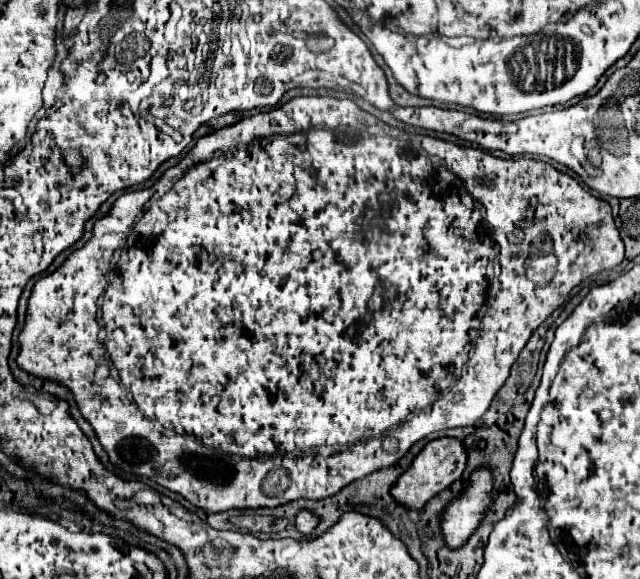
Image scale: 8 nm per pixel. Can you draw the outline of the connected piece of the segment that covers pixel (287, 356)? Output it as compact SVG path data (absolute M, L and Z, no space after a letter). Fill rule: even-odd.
M296 96L296 98L292 98L292 100L288 100L288 102L284 102L284 104L282 104L282 106L280 106L280 108L274 108L274 110L270 110L270 112L260 112L260 114L254 114L254 116L248 116L248 118L242 118L242 120L238 120L238 126L236 126L236 124L232 124L232 126L226 126L226 128L220 128L220 130L214 130L214 132L212 132L212 134L208 134L208 136L204 136L204 138L200 138L200 140L198 140L198 144L196 144L196 146L194 146L194 148L192 148L192 150L190 150L190 154L188 154L188 156L186 156L186 158L182 158L182 162L180 162L180 164L178 164L178 166L174 166L174 168L170 168L170 170L169 170L169 169L167 169L167 170L166 170L166 171L165 171L165 172L164 172L164 174L163 174L163 175L162 175L162 176L161 176L161 177L160 177L160 179L159 179L159 180L158 180L158 181L157 181L157 182L156 182L156 183L155 183L155 184L154 184L154 185L153 185L153 186L152 186L152 187L151 187L151 188L150 188L150 189L147 189L147 190L146 190L146 189L143 189L143 190L138 190L138 192L126 192L126 194L122 194L122 196L120 196L120 198L118 198L118 200L116 200L116 202L114 202L114 204L112 204L112 208L110 208L110 212L108 212L108 214L106 214L106 216L102 216L102 218L98 218L98 220L96 220L96 222L94 222L94 226L92 226L92 236L90 236L90 240L88 240L88 242L86 242L86 244L84 244L84 246L82 246L82 248L80 248L80 250L74 250L74 252L72 252L72 254L70 254L70 256L68 256L68 258L66 258L66 262L64 262L64 264L62 264L62 266L60 266L60 268L56 268L56 270L54 270L54 272L52 272L52 274L48 274L48 276L42 276L42 278L40 278L40 280L38 280L38 282L36 282L36 284L34 284L34 288L32 288L32 294L30 294L30 300L28 300L28 310L26 310L26 324L24 324L24 328L22 328L22 332L20 332L20 336L18 336L18 342L20 342L20 354L18 354L18 358L16 358L16 362L18 362L18 366L20 366L20 368L22 368L22 370L24 370L24 372L28 372L28 374L32 374L32 376L38 376L38 378L48 378L48 380L56 380L56 382L60 382L60 384L62 384L62 386L66 386L66 388L68 388L68 390L70 390L70 392L72 392L72 396L74 396L74 400L76 400L76 406L78 406L78 410L80 410L80 414L82 414L82 416L84 416L84 418L86 418L86 420L88 420L88 422L90 422L90 426L92 426L92 428L94 428L94 434L96 434L96 438L98 438L98 442L100 442L100 444L102 444L102 448L104 448L104 452L106 452L106 454L108 454L108 458L110 458L110 464L112 464L112 466L114 466L114 468L120 468L120 470L122 470L122 472L128 472L128 474L136 474L136 476L144 476L144 478L150 478L150 480L154 480L154 482L158 482L158 484L160 484L160 486L164 486L164 488L168 488L168 490L170 490L170 492L176 492L176 494L180 494L180 496L182 496L182 498L186 498L186 500L188 500L188 502L190 502L190 504L194 504L194 506L196 506L196 508L202 508L202 510L204 510L204 512L226 512L226 510L240 510L240 508L276 508L276 506L280 506L280 504L286 504L286 502L292 502L292 500L298 500L298 498L308 498L308 500L322 500L322 498L328 498L328 496L334 496L334 494L336 494L336 492L340 492L340 490L342 490L342 488L344 488L344 486L348 486L348 484L350 484L350 482L354 482L354 480L358 480L358 478L364 478L364 476L366 476L366 474L372 474L372 472L376 472L376 470L380 470L380 468L388 468L388 466L392 466L392 464L394 464L394 462L398 462L398 460L400 460L400 458L402 458L402 456L404 456L404 454L406 454L406 452L408 452L408 448L410 448L410 446L412 446L412 444L414 444L414 442L418 442L418 440L422 440L422 438L426 438L426 436L428 436L428 434L432 434L432 432L438 432L438 430L448 430L448 428L458 428L458 426L474 426L474 424L476 424L476 422L478 422L478 418L480 418L480 416L482 416L482 414L484 414L484 412L486 412L486 410L488 410L488 408L490 408L490 402L492 402L492 400L494 400L494 396L496 396L496 392L498 392L498 390L500 390L500 388L502 388L502 386L504 386L504 382L506 382L506 378L508 378L508 374L510 374L510 368L512 368L512 364L514 364L514 362L516 362L516 358L518 358L518 354L520 354L520 350L522 350L522 348L524 348L524 346L526 346L526 342L528 342L528 340L530 340L530 336L532 336L532 332L534 332L534 330L536 330L536 328L538 328L538 326L540 326L540 324L542 324L542 322L544 322L544 320L546 320L546 318L548 318L548 316L550 316L550 314L552 314L552 312L554 312L554 310L556 310L556 308L558 308L558 306L562 306L562 304L564 304L564 300L566 300L566 298L568 298L568 294L570 294L570 292L572 292L572 288L574 288L574 286L578 286L578 284L580 284L580 282L582 282L582 280L584 280L584 278L588 278L588 276L592 276L592 274L598 274L598 272L602 272L602 270L610 270L610 268L614 268L614 266L618 266L618 264L620 264L620 262L622 262L622 260L624 260L624 244L622 244L622 240L620 240L620 234L618 234L618 230L616 230L616 224L614 224L614 218L612 218L612 210L610 210L610 204L608 204L608 202L606 202L606 200L602 200L602 198L596 198L596 196L592 196L592 194L590 194L590 192L586 192L586 190L584 190L584 188L582 188L582 186L580 186L580 184L578 184L578 182L576 182L576 180L574 180L574 178L570 178L570 176L568 176L568 174L566 174L566 172L560 172L560 170L556 170L556 168L554 168L554 166L550 166L550 164L546 164L546 162L540 162L540 160L526 160L526 158L518 158L518 160L504 160L504 158L496 158L496 156L490 156L490 154L486 154L486 152L484 152L484 150L480 150L480 148L462 148L462 146L458 146L458 144L452 144L452 142L444 142L444 140L438 140L438 138L432 138L432 136L426 136L426 134L410 134L410 132L404 132L404 130L400 130L400 128L394 128L394 126L390 126L390 124L386 124L386 122L382 122L382 120L378 120L378 118L376 118L376 116L372 116L372 114L368 114L368 112L364 112L364 110L360 110L360 108L358 108L358 106L356 106L356 104L354 104L354 100L350 100L350 98L332 98L332 96ZM454 174L456 174L456 176L458 176L458 178L460 178L460 180L462 180L462 182L464 182L464 184L466 184L466 190L470 190L470 194L474 194L474 196L472 196L472 198L474 198L474 200L476 200L476 202L480 202L480 204L482 204L482 206L484 206L484 208L486 208L486 220L488 220L488 224L490 224L490 226L486 226L486 222L482 222L482 214L478 214L478 210L474 210L474 204L472 204L472 206L470 206L470 204L468 204L468 202L466 202L466 206L462 206L462 202L458 202L458 178L454 178ZM133 228L134 228L134 234L136 234L136 238L130 238L130 250L128 250L128 246L126 246L126 240L128 240L128 236L130 236L130 235L131 235L131 233L132 233L132 230L133 230ZM494 240L496 240L496 244L498 244L498 248L500 248L500 268L502 268L502 274L500 274L500 288L498 288L498 294L496 294L496 296L492 296L492 298L490 298L490 292L488 292L488 288L490 288L490 284L492 284L492 278L494 278L494 258L496 258L496 246L494 246ZM124 246L126 246L126 250L122 250L122 254L120 254L120 256L118 256L118 262L116 262L116 266L114 266L114 270L110 270L110 260L112 260L112 256L114 256L114 252L116 252L116 250L120 250L120 248L124 248ZM102 294L104 294L104 302L102 302L102 320L104 320L104 330L106 330L106 338L104 338L104 344L102 344L102 342L100 342L100 340L98 340L98 322L96 322L96 310L98 310L98 308L96 308L96 298L98 298L98 296L102 296ZM106 354L108 354L108 358L110 358L110 362L112 362L112 366L114 366L114 368L116 368L116 370L118 370L118 376L120 376L120 382L122 382L122 384L120 384L120 382L116 382L116 380L114 380L114 378L112 378L112 376L110 376L110 368L108 368L108 366L110 366L110 362L108 362L108 358L106 358ZM240 358L254 358L254 362L250 362L250 366L240 366ZM150 394L162 394L162 410L158 410L158 418L154 418L154 422L150 422L150 420L148 420L148 418L150 418L150 414L146 414L146 410L150 410Z

